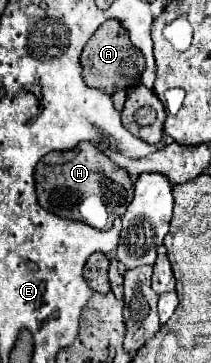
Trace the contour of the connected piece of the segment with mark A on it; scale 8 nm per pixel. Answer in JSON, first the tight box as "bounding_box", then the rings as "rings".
{"bounding_box":[81,19,145,93],"rings":[[[107,19],[95,31],[95,35],[89,39],[89,43],[83,49],[81,63],[85,69],[83,71],[85,83],[89,87],[99,87],[107,93],[139,85],[141,73],[145,69],[145,57],[141,55],[141,51],[137,51],[137,47],[133,47],[133,43],[129,43],[129,33],[121,27],[121,23],[117,23],[117,19]]]}

